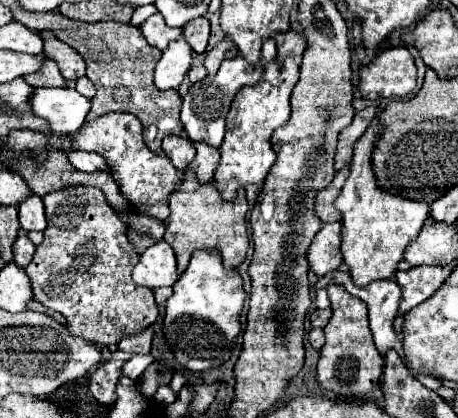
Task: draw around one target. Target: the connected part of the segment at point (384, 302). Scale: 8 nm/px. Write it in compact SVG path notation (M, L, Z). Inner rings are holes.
M335 270L335 272L329 272L329 274L325 276L325 280L319 280L319 282L315 284L315 304L317 304L317 308L329 308L329 304L331 304L329 298L327 298L327 292L325 292L325 286L327 286L325 282L329 282L329 280L331 280L333 284L343 286L351 296L355 296L355 298L359 298L359 300L363 300L363 302L367 304L369 320L371 320L371 332L373 332L373 340L375 340L377 350L379 350L381 354L385 354L389 348L393 348L393 350L397 350L397 352L401 354L401 340L399 340L399 338L395 336L395 332L393 332L393 320L395 320L395 316L397 316L397 312L399 312L399 300L401 300L403 288L401 288L395 280L377 280L377 282L373 282L373 284L369 284L369 288L357 288L347 272Z

